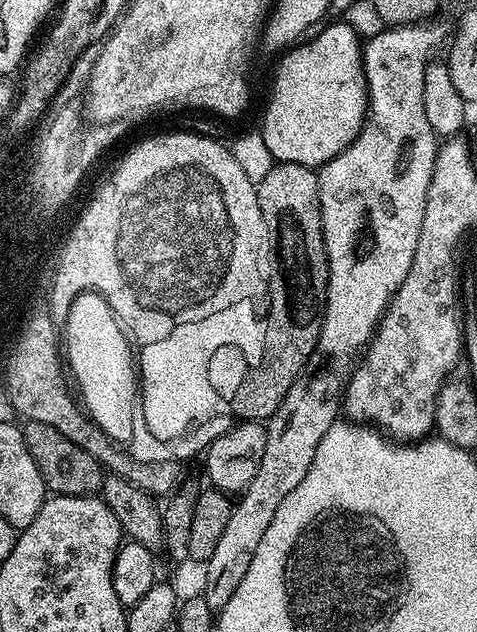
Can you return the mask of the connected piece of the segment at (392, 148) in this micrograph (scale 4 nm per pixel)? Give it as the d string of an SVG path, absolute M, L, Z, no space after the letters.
M434 17L424 23L386 27L375 37L364 40L361 60L365 70L365 84L369 87L369 109L365 112L365 124L361 126L361 132L352 145L317 171L321 228L329 262L323 329L304 371L293 382L291 389L287 389L287 397L283 397L279 409L275 409L273 416L268 419L265 428L267 449L263 449L263 461L259 461L255 477L251 477L245 490L240 492L238 499L241 500L232 504L227 525L223 528L223 537L219 537L219 542L215 545L215 553L211 553L211 557L205 560L207 585L203 597L214 613L221 612L227 601L231 601L235 589L239 589L239 581L243 581L243 576L251 565L251 557L255 557L255 549L259 549L263 533L267 533L267 525L275 521L275 509L279 509L287 493L291 493L291 489L297 488L299 481L307 477L307 469L311 469L311 461L315 461L315 449L319 449L323 433L327 433L327 429L338 422L345 384L349 382L354 367L373 340L373 334L376 333L385 310L389 308L393 294L397 292L399 285L403 285L403 277L407 277L415 261L419 229L423 229L427 189L431 185L439 146L439 136L431 129L431 124L427 122L427 112L423 109L423 77L436 56L433 54L441 46L441 50L446 46L450 35L450 25L448 27L441 17Z

